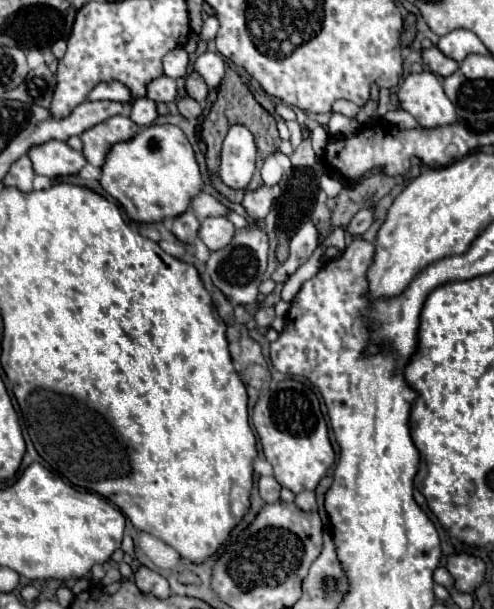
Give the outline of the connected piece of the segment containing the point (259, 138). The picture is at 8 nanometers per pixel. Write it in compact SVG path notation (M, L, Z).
M227 69L219 89L217 89L217 101L213 103L209 115L203 119L203 125L201 125L201 141L207 145L207 153L205 153L205 163L207 163L207 169L209 169L209 175L211 175L211 183L213 187L223 195L227 197L229 201L235 201L235 203L241 203L243 199L243 191L235 191L235 189L229 189L227 185L223 185L223 181L217 177L217 169L219 169L219 147L223 143L223 137L227 133L227 129L235 123L239 125L245 125L253 137L255 137L255 145L257 145L257 159L259 159L259 169L265 161L267 155L271 155L273 151L279 149L279 133L277 133L277 125L275 125L275 119L273 115L269 115L257 101L255 97L251 95L251 91L247 89L247 85L239 79L239 75L233 71L233 69Z

